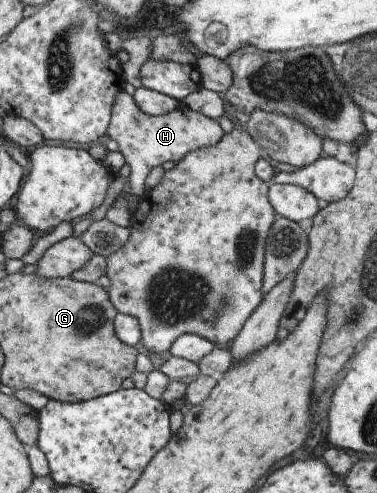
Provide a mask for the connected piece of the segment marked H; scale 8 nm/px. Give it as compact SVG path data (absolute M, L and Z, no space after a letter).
M120 91L111 104L109 123L105 134L114 140L120 154L128 166L129 176L126 178L129 192L136 197L143 196L144 178L146 174L164 162L179 161L187 152L195 148L216 144L223 135L218 119L210 119L200 112L192 111L188 107L178 106L163 115L149 115L140 110L132 95Z

